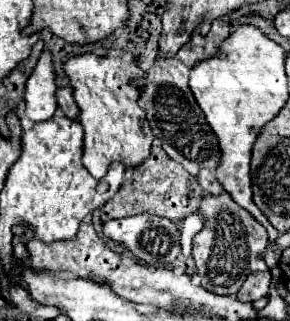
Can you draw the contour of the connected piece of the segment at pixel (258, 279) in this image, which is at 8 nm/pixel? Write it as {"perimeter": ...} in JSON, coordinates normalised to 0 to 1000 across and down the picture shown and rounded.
{"perimeter":[[[869,847],[848,879],[834,885],[834,897],[821,903],[821,935],[828,941],[876,941],[903,922],[924,922],[931,910],[931,885],[938,885],[938,860],[931,847]]]}

